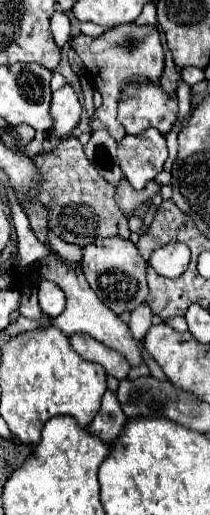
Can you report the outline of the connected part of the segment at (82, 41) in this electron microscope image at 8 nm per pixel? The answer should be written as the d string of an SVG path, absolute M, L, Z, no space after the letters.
M135 23L127 25L117 25L115 29L109 29L97 39L85 37L85 35L75 35L71 37L71 47L79 53L81 61L85 67L91 71L93 85L95 89L103 95L103 105L97 109L97 119L107 127L111 137L115 141L123 139L123 127L117 121L117 103L119 95L125 83L129 83L133 77L137 79L147 79L151 83L159 83L159 77L163 73L163 47L159 39L159 31L151 25L139 27Z

